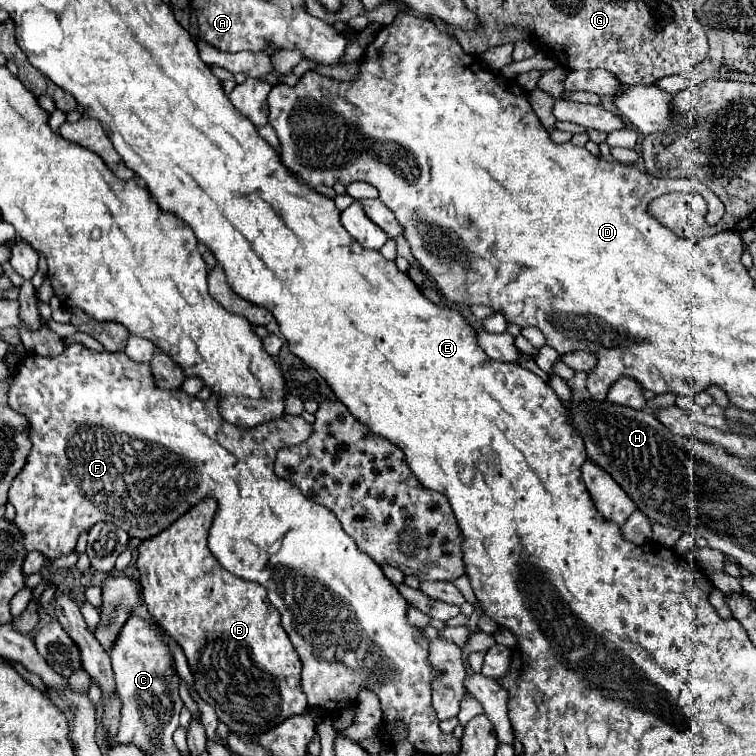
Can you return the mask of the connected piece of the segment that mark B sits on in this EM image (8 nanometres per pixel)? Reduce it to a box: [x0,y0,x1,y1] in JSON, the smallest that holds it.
[137,497,307,735]

